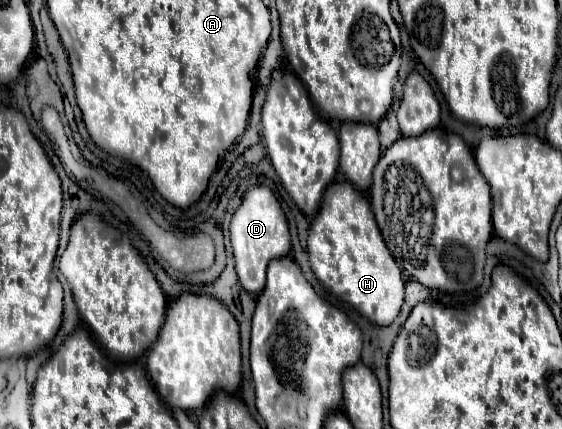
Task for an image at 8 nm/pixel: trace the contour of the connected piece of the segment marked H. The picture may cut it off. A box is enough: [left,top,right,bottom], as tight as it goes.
[308,180,404,326]

